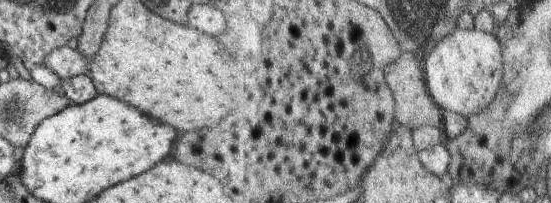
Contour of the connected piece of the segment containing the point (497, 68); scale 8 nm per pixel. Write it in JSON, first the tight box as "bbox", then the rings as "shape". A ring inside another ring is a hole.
{"bbox":[425,27,506,115],"shape":[[[458,27],[448,35],[425,60],[429,87],[435,99],[447,110],[483,115],[491,109],[506,75],[505,47],[502,39],[489,31]]]}

